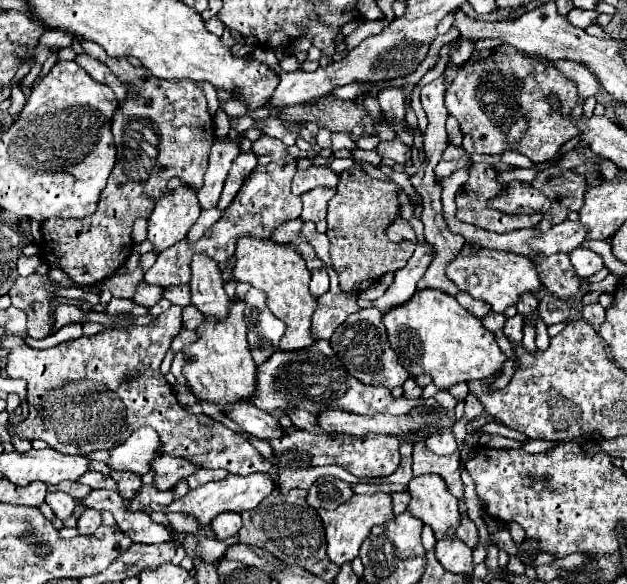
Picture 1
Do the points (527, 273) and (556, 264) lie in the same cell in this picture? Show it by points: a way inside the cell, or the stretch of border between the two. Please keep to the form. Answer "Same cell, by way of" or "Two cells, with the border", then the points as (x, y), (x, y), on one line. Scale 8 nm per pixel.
Two cells, with the border (532, 258), (532, 261), (534, 261), (534, 263), (537, 265), (540, 274), (540, 279), (544, 282), (544, 287)

